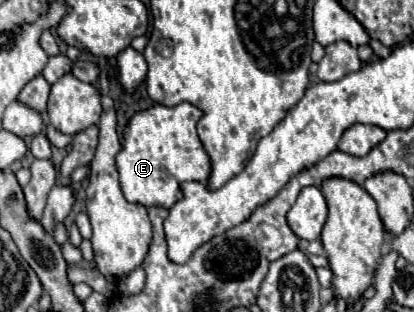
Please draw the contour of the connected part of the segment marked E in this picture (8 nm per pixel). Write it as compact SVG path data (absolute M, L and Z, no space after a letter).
M155 104L147 110L137 112L125 124L121 150L117 154L117 170L123 194L129 202L143 204L145 208L171 208L181 198L181 182L207 180L211 164L195 130L199 118L201 110L191 104L179 104L173 108Z

